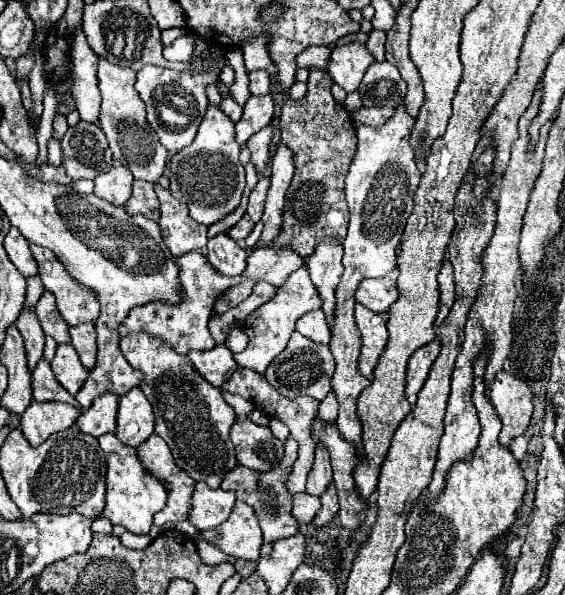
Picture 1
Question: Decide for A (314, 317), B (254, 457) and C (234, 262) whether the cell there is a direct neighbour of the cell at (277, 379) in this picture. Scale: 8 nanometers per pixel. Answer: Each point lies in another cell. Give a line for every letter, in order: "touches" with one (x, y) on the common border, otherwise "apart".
A: touches (310, 338)
B: apart
C: apart

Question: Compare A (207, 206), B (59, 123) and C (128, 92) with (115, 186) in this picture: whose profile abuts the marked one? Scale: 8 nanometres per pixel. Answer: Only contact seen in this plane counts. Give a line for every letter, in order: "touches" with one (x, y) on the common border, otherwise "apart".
A: apart
B: apart
C: touches (126, 168)

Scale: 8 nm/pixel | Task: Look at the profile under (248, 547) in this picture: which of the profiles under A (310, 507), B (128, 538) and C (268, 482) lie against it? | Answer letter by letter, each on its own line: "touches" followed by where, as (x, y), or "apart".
A: apart
B: apart
C: touches (255, 515)

